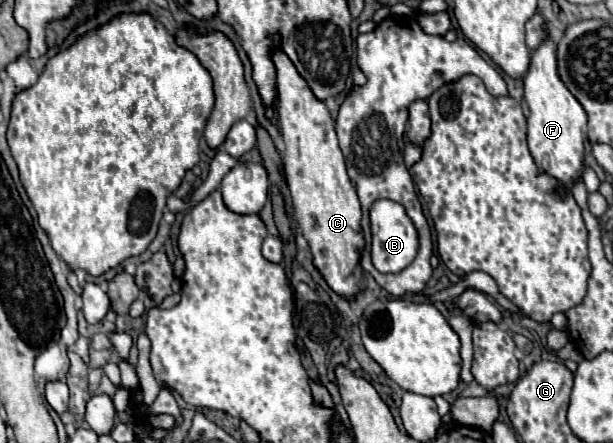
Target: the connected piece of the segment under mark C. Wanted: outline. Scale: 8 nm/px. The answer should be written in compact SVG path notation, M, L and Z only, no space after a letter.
M272 36L274 52L272 62L276 66L278 88L278 114L280 134L284 140L284 176L294 200L296 220L310 244L314 264L324 274L328 286L346 296L356 298L360 292L360 252L364 248L364 236L360 230L360 202L356 190L346 174L344 156L338 146L334 120L322 100L310 92L306 80L294 68L292 60L282 52L282 36Z

